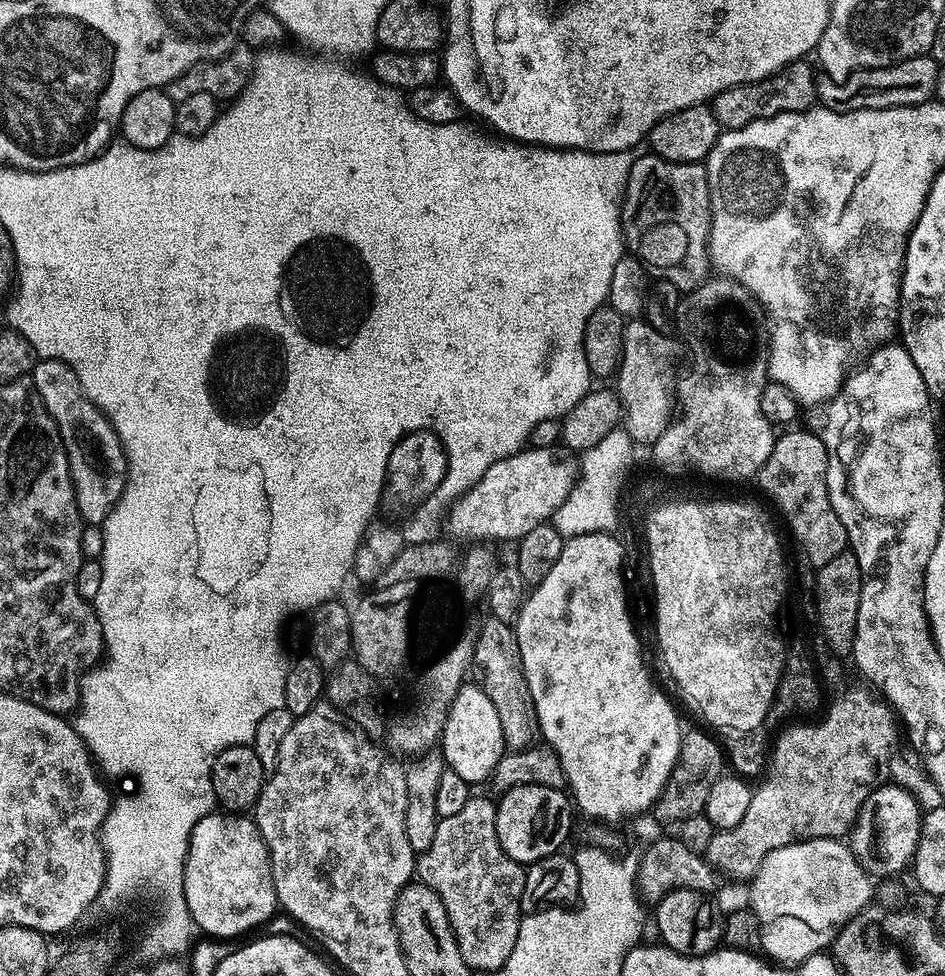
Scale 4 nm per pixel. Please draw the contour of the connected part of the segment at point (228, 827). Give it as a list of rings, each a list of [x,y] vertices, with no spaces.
[[[214,810],[197,822],[188,843],[184,897],[193,925],[212,938],[240,936],[278,912],[268,847],[251,815]]]

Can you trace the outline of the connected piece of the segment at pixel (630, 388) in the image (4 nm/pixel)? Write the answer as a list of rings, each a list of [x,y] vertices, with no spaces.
[[[643,318],[629,319],[624,325],[622,358],[614,377],[614,388],[622,403],[623,423],[633,441],[640,446],[651,445],[674,419],[672,404],[674,408],[674,389],[678,384],[677,341],[672,341],[670,337],[671,335],[654,330],[654,326],[650,326]]]

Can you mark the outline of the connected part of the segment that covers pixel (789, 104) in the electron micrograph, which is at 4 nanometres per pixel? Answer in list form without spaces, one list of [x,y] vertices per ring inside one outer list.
[[[807,59],[796,60],[764,80],[734,86],[730,90],[718,94],[710,101],[716,123],[724,130],[741,128],[755,120],[787,112],[805,112],[807,108],[813,107],[818,100],[818,86],[815,78],[814,80],[812,78],[812,70],[808,63]]]

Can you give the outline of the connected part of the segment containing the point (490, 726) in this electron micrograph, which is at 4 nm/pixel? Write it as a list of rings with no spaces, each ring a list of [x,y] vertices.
[[[465,682],[457,690],[456,697],[448,707],[448,717],[445,720],[444,732],[441,733],[439,747],[444,753],[444,763],[454,770],[454,774],[466,778],[466,782],[473,786],[487,781],[491,777],[493,770],[498,766],[498,762],[506,755],[504,739],[502,738],[502,722],[498,722],[498,714],[494,711],[494,704],[490,698],[486,698],[483,688],[476,682]]]

